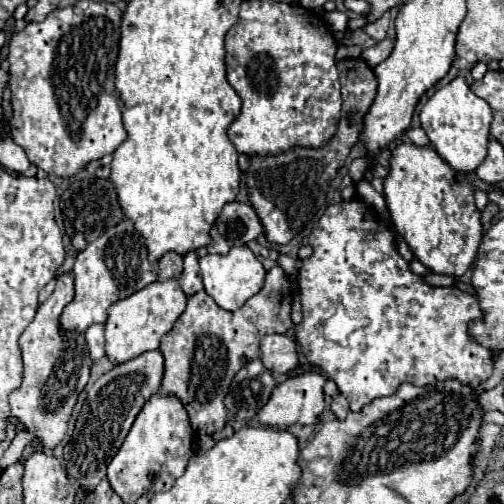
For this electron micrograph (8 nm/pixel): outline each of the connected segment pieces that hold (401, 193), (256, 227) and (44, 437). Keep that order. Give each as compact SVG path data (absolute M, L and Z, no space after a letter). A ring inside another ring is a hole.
M401 143L393 151L383 195L397 233L431 273L461 277L473 265L483 239L479 211L473 203L473 185L465 175L453 171L435 149ZM447 195L455 197L455 209L443 207Z
M227 203L221 211L221 217L215 221L211 229L213 245L199 249L199 257L205 253L225 255L235 245L245 245L263 231L261 219L253 211L251 205L245 203Z
M73 271L61 273L57 277L55 291L51 297L37 309L35 319L27 325L19 339L19 347L23 351L23 383L9 395L11 417L15 417L33 437L39 447L47 444L59 445L67 431L67 423L77 401L77 395L83 391L91 373L91 359L87 351L85 337L77 331L71 335L59 333L59 313L63 307L75 297L73 287L75 275Z

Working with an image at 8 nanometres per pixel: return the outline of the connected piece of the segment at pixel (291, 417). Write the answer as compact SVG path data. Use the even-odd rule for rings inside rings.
M309 371L303 375L295 375L295 377L287 377L285 381L277 383L273 389L273 395L269 397L269 401L265 403L265 407L257 413L259 423L261 425L269 425L275 429L287 429L293 423L301 423L301 425L311 425L317 423L319 415L325 409L325 395L323 395L323 385L325 385L325 377L319 371Z

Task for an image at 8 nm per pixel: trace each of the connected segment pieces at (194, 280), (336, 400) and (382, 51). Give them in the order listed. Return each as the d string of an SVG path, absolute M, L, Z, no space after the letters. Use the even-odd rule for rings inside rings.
M191 251L183 257L183 261L185 261L185 267L183 267L183 275L179 277L179 283L181 283L181 289L185 291L185 295L191 297L203 289L201 271L199 271L199 257L195 251Z
M341 393L333 397L333 401L331 401L331 411L335 413L337 419L345 419L345 417L347 417L347 413L349 413L349 403L347 403L347 399L345 399Z
M383 39L381 43L375 43L373 47L365 49L365 51L361 53L361 57L363 57L371 67L377 67L381 61L385 61L385 59L391 55L393 45L395 45L395 43L393 43L391 39Z

